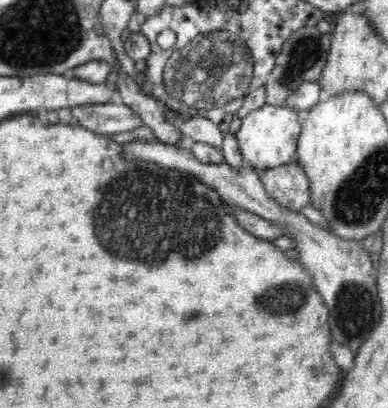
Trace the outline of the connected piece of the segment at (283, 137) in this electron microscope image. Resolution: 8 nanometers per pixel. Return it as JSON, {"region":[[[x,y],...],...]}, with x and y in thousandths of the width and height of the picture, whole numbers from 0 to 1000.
{"region":[[[678,257],[624,289],[621,306],[606,326],[613,365],[634,400],[662,422],[729,407],[760,395],[763,350],[776,324],[776,297],[784,279],[753,270],[737,257]]]}

